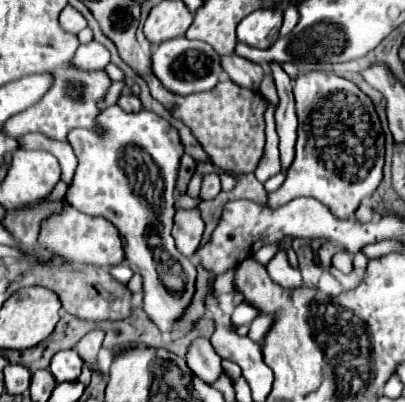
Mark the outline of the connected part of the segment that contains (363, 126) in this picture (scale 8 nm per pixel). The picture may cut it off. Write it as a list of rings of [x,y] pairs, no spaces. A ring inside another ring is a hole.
[[[309,72],[299,74],[293,86],[295,102],[297,102],[297,144],[295,144],[295,160],[287,170],[287,180],[277,192],[267,196],[267,208],[281,208],[283,204],[299,198],[311,196],[323,202],[333,216],[349,218],[363,198],[371,196],[383,176],[383,156],[385,156],[385,136],[381,130],[381,122],[375,114],[373,102],[349,80],[335,76],[331,72]]]

